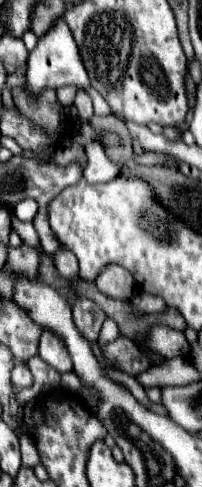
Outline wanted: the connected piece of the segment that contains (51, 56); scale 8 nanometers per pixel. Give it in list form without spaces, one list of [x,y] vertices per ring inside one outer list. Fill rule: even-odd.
[[[60,18],[44,36],[38,38],[36,48],[30,52],[28,58],[28,74],[26,74],[26,90],[30,94],[38,94],[46,88],[62,88],[62,86],[76,86],[80,90],[90,86],[90,78],[88,72],[80,60],[78,54],[78,46],[72,38],[72,32],[68,28],[68,24]]]

